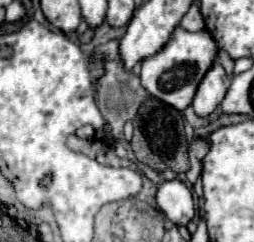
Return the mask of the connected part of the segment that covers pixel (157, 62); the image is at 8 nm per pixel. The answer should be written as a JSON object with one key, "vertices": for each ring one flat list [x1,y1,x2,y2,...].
{"vertices":[[175,27,169,43,157,55,151,55,149,59,143,61,141,69,141,83,143,87,157,99,173,105,177,111,183,111,185,107,191,105,193,95,209,71,209,67,217,61,217,41,209,35,209,31,185,31,183,27]]}

